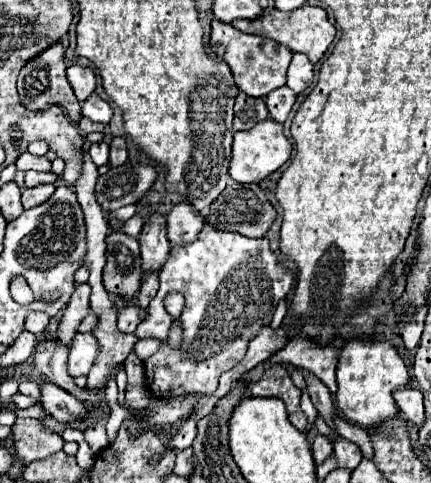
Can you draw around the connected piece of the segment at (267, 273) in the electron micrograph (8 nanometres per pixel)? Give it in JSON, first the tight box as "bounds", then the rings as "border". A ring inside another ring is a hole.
{"bounds":[135,224,293,398],"border":[[[205,224],[205,228],[201,230],[199,238],[193,244],[171,248],[171,256],[159,272],[159,284],[161,286],[157,290],[157,296],[149,304],[149,316],[145,318],[145,322],[141,322],[137,326],[135,336],[137,338],[159,338],[163,342],[163,346],[149,360],[143,362],[145,364],[145,382],[155,398],[173,398],[173,396],[185,396],[191,392],[213,394],[217,390],[219,376],[243,360],[249,340],[253,340],[253,336],[257,336],[257,332],[265,324],[271,322],[271,318],[275,314],[275,306],[291,290],[293,276],[289,270],[285,270],[277,262],[275,254],[269,248],[267,238],[257,238],[257,240],[245,238],[237,232],[215,230],[209,224]],[[173,290],[177,290],[185,296],[185,306],[179,316],[181,326],[185,330],[181,350],[171,350],[165,344],[169,326],[173,324],[173,316],[165,310],[163,300]]]}

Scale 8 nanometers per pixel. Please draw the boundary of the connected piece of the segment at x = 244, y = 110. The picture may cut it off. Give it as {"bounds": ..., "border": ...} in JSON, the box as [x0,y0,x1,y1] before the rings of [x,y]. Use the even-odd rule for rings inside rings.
{"bounds":[233,92,269,132],"border":[[[243,92],[235,98],[235,120],[233,120],[233,132],[237,130],[251,130],[259,122],[269,118],[267,106],[263,98],[251,98]]]}

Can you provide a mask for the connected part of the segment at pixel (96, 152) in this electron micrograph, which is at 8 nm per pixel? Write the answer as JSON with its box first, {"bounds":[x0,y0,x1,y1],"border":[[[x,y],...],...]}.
{"bounds":[89,142,109,166],"border":[[[105,142],[91,144],[89,146],[89,154],[91,154],[91,160],[95,162],[95,166],[103,166],[109,160],[109,146]]]}

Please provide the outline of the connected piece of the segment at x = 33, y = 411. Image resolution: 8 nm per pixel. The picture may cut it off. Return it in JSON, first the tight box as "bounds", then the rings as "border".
{"bounds":[8,403,45,418],"border":[[[10,403],[8,407],[15,412],[17,418],[43,418],[45,416],[45,410],[41,404],[35,404],[27,410],[19,409],[14,403]]]}

